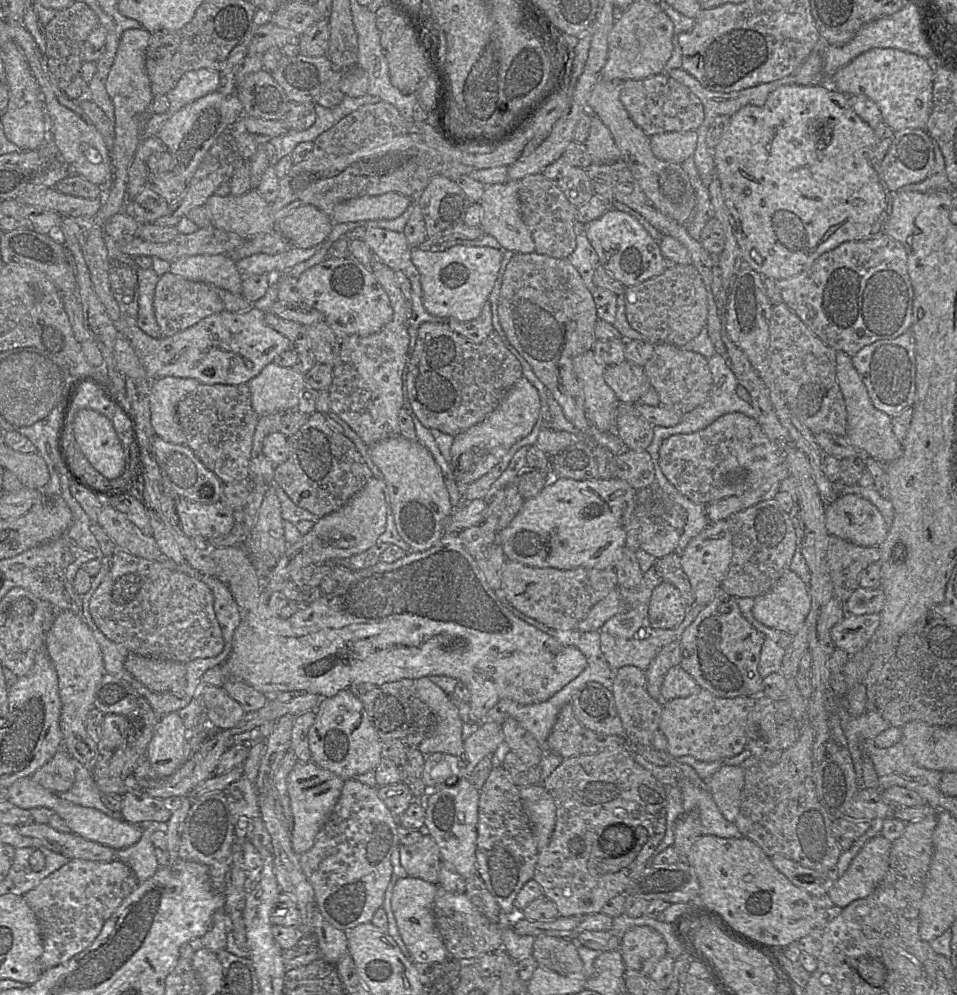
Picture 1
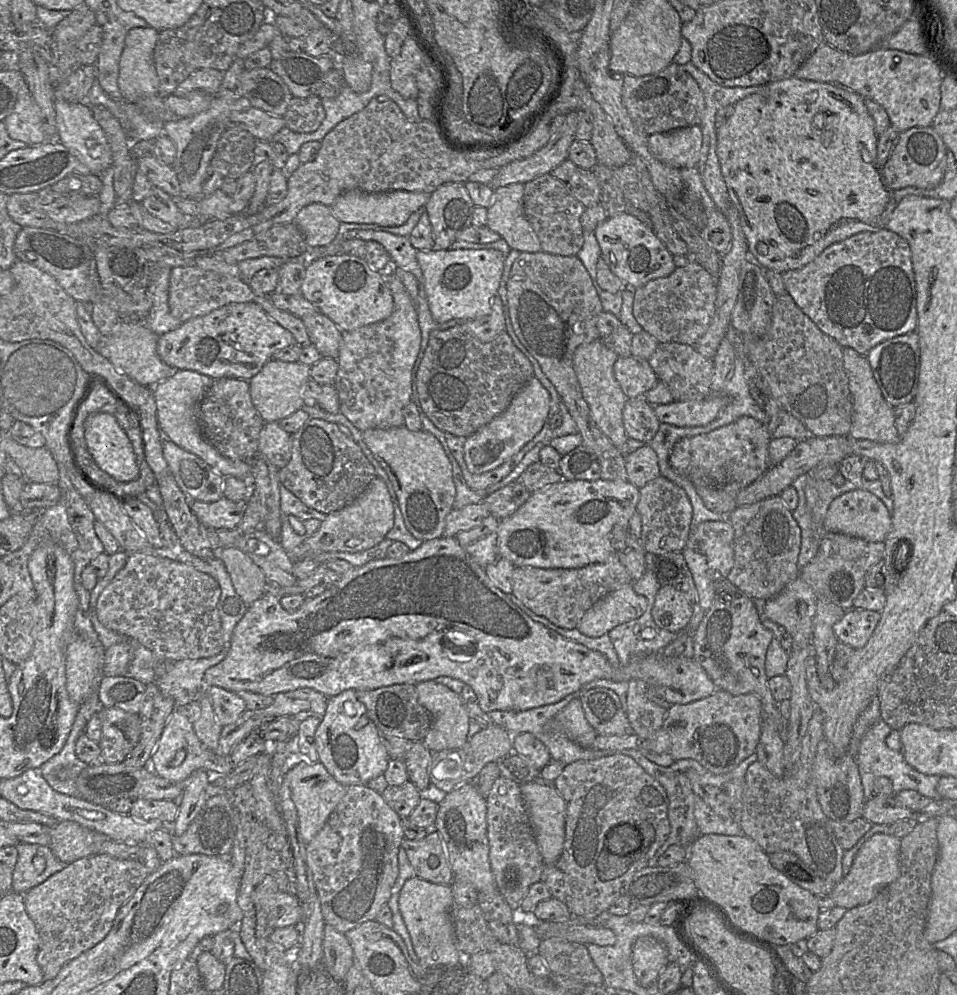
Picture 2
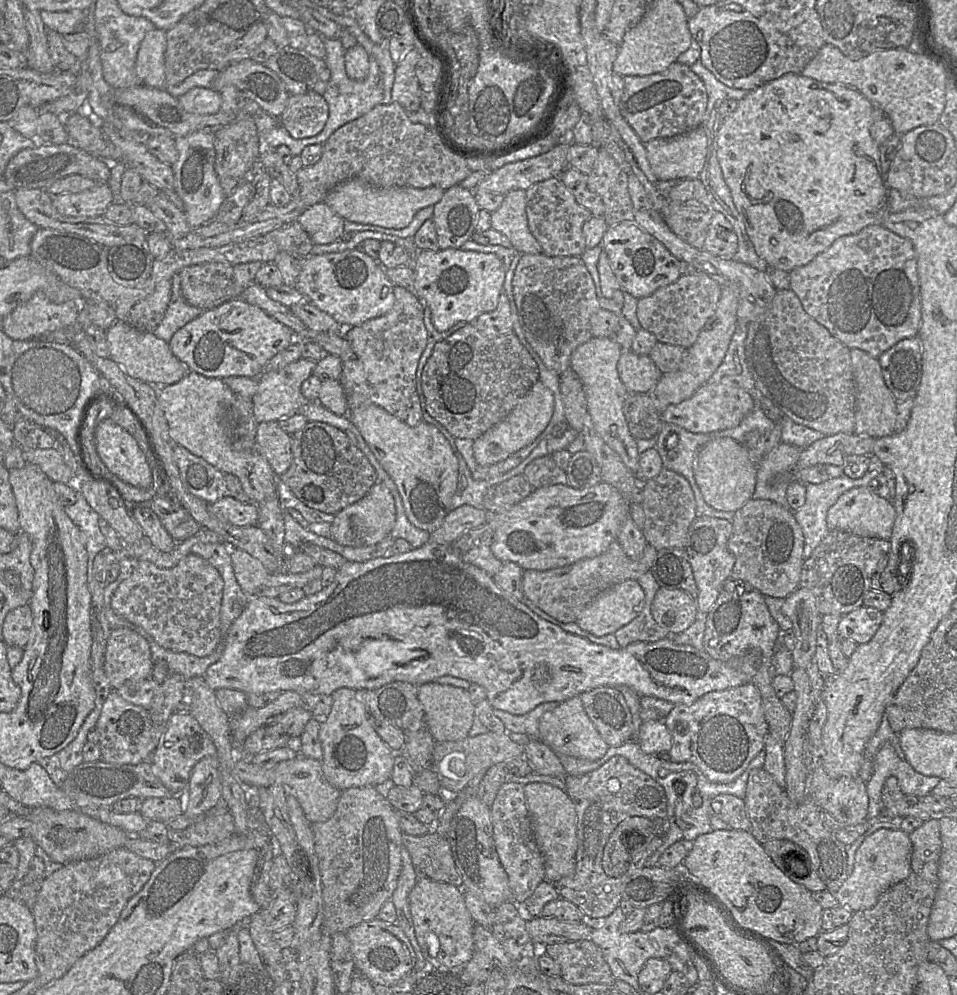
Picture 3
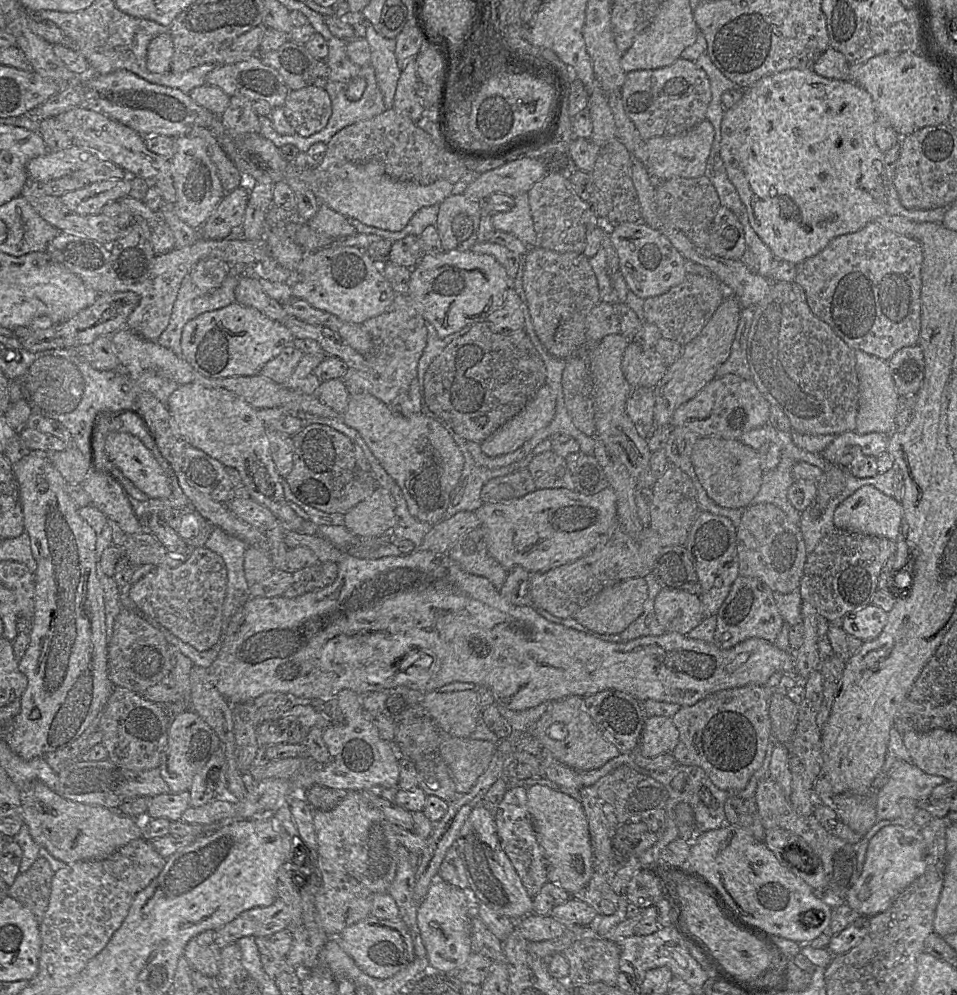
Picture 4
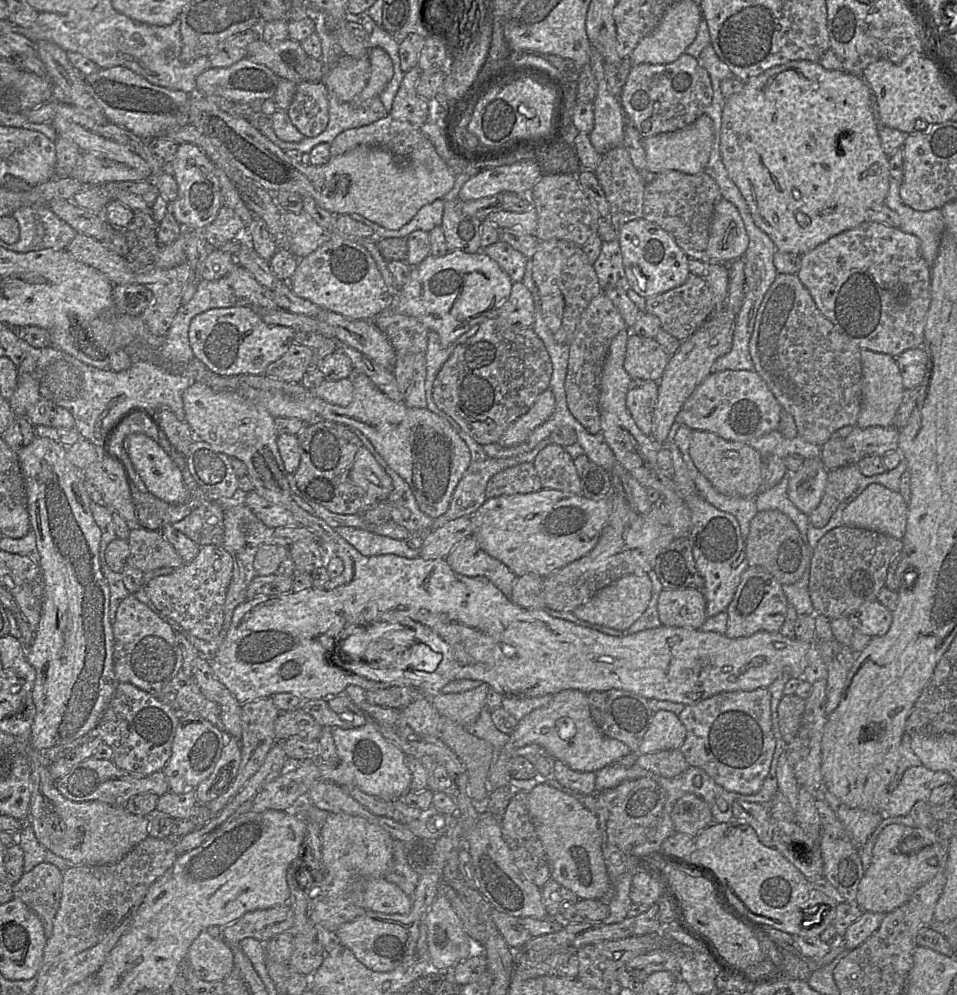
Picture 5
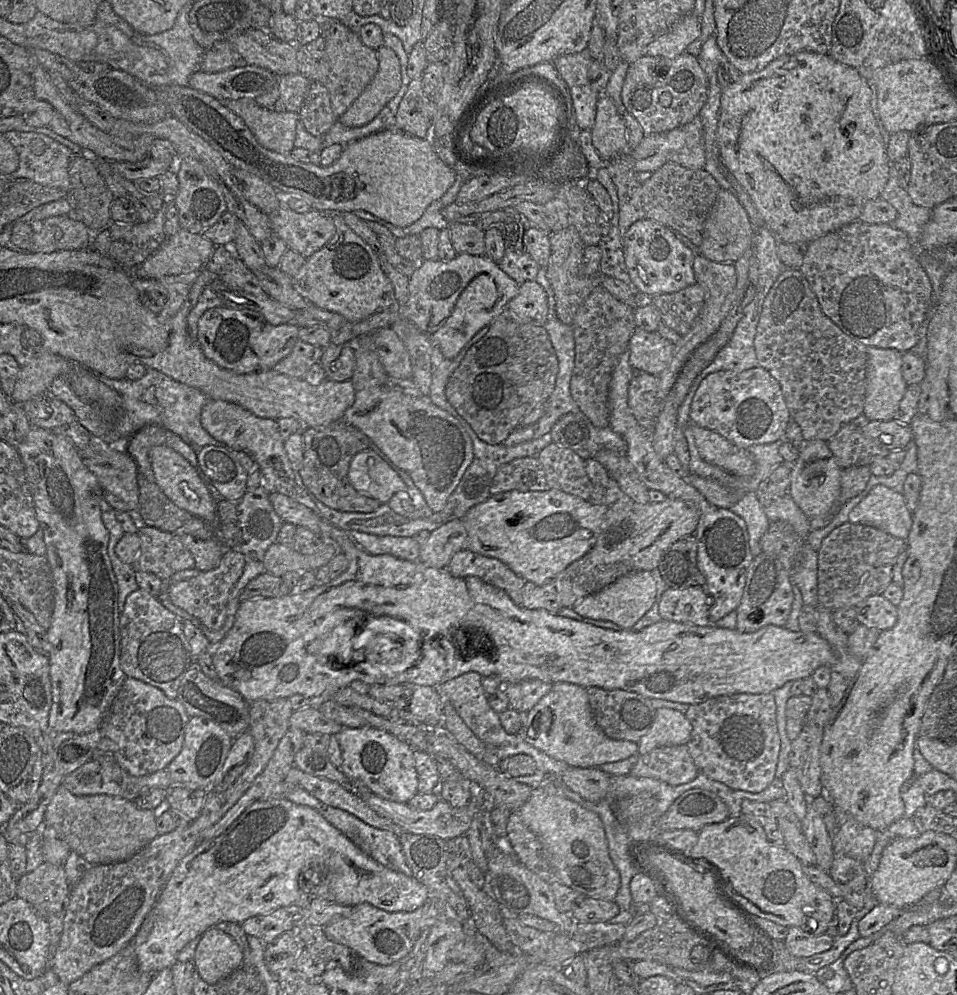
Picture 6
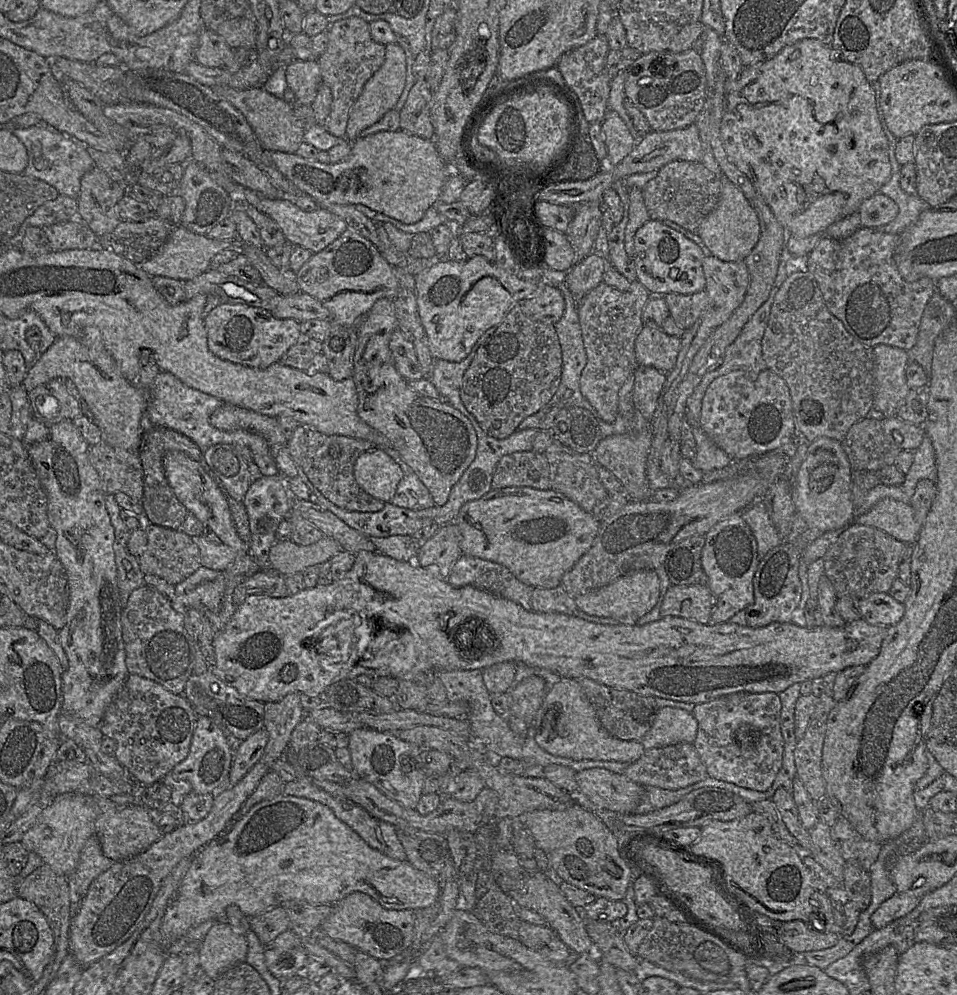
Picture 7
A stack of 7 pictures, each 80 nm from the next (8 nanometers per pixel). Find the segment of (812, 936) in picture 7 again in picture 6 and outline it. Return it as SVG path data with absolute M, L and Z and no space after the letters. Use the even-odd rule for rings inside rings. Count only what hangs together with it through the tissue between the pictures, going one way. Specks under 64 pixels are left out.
M796 926L788 927L784 940L786 949L798 958L807 958L828 951L833 943L834 939L827 934L815 936Z

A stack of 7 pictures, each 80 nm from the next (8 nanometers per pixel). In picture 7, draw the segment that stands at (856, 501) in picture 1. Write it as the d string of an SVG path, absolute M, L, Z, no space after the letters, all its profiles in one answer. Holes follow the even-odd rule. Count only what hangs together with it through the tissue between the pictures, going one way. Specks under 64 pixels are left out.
M892 498L881 499L854 522L883 530L905 544L915 544L920 531L911 505Z

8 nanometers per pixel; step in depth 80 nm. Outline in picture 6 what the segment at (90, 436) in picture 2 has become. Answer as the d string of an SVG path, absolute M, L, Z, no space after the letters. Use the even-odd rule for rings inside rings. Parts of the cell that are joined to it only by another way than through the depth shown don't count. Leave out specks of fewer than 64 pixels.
M167 445L154 446L149 452L149 458L155 481L163 493L178 507L216 526L217 504L223 497L203 480L197 467Z

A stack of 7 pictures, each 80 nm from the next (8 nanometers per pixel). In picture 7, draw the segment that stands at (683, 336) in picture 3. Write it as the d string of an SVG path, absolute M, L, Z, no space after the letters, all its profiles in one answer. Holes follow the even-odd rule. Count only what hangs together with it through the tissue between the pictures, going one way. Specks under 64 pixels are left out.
M706 290L692 294L668 293L664 298L670 315L683 330L689 329L708 305Z

